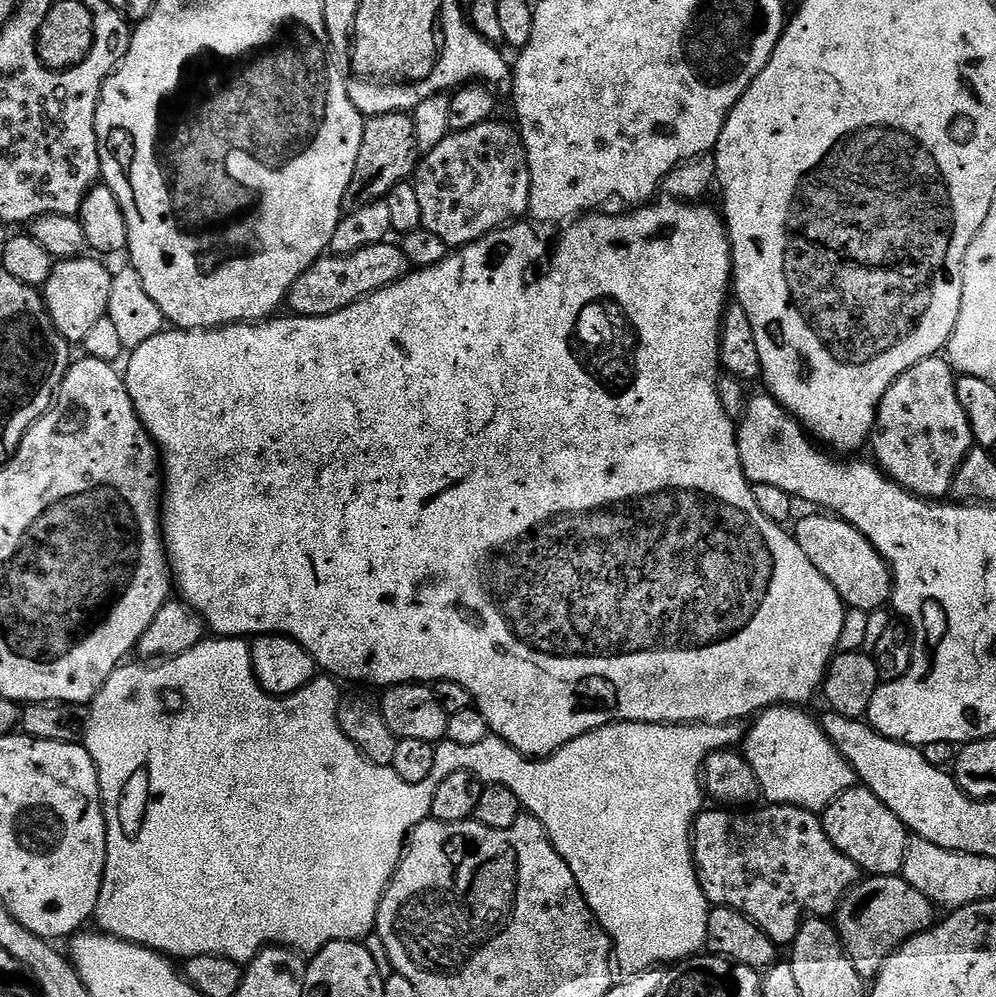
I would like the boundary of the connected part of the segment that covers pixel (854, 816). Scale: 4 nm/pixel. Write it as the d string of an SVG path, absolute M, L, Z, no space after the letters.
M863 786L848 788L846 794L842 794L822 814L824 829L850 858L865 873L874 876L895 876L903 870L904 859L906 858L910 833L903 822L891 812L870 789Z

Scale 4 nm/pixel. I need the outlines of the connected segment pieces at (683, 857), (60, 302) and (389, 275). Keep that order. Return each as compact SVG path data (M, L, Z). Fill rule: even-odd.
M205 638L198 646L194 646L194 650L186 650L186 654L165 659L155 666L132 663L128 662L116 668L114 674L110 674L108 681L100 687L100 692L90 701L82 737L82 743L87 748L100 779L100 802L104 805L104 821L108 827L106 834L108 857L94 917L95 927L105 936L116 936L131 944L140 944L143 948L152 948L155 952L163 952L169 958L224 956L241 966L247 966L263 948L269 946L283 946L301 954L315 954L335 940L360 942L365 939L367 950L378 966L379 976L383 980L388 980L394 974L394 969L389 955L386 954L385 943L382 942L381 936L374 932L376 915L384 891L388 889L388 881L400 864L400 857L406 851L413 830L423 820L429 819L434 802L434 790L438 790L438 786L442 786L442 782L446 782L450 774L474 772L485 786L497 784L514 790L514 794L518 794L520 799L521 809L538 822L542 822L554 850L558 850L566 866L570 866L596 920L608 931L614 949L615 963L619 971L620 968L624 971L625 977L648 972L657 966L665 966L664 964L670 963L671 960L687 961L705 947L710 905L698 882L696 860L692 856L696 817L700 815L705 807L704 800L706 801L702 769L704 761L713 752L737 747L736 743L744 736L743 730L740 729L743 727L739 723L608 724L605 728L587 732L582 738L570 741L550 758L524 756L518 750L514 750L514 746L510 746L501 736L491 734L475 746L458 746L445 739L436 744L434 770L430 778L426 778L426 782L411 784L402 782L402 778L398 778L398 774L390 766L367 760L358 750L358 746L354 746L354 742L346 738L338 722L338 706L342 699L342 691L340 692L341 685L335 679L313 680L298 693L298 698L271 696L254 674L252 649L247 639Z
M85 254L75 256L73 260L53 263L50 278L44 283L42 289L44 305L48 308L58 334L62 334L62 338L66 338L69 345L83 345L86 334L90 334L92 327L103 316L108 315L110 286L114 272L100 260L103 259L92 254Z
M392 243L366 246L366 250L358 250L349 256L321 256L302 278L298 278L298 282L294 282L294 286L290 286L287 307L292 307L289 309L298 316L322 318L326 314L338 314L338 310L346 310L346 306L398 282L408 275L410 265L403 247Z

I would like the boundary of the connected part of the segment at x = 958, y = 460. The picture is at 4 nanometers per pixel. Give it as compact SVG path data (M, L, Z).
M940 356L926 358L906 370L886 390L870 437L880 471L929 502L943 501L951 493L954 478L974 447L966 410L958 402L957 379L951 363Z

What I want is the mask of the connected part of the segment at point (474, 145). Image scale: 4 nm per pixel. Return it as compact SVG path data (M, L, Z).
M493 118L482 122L478 126L470 126L470 130L451 131L446 138L442 138L442 142L438 142L438 146L434 146L434 150L423 153L422 159L416 165L414 185L418 194L419 209L422 210L422 226L426 230L430 230L430 234L434 234L437 238L442 238L442 242L446 242L449 249L459 250L465 248L467 244L472 244L475 240L481 240L486 234L519 221L516 220L519 216L522 216L522 218L528 216L528 203L530 202L530 170L528 169L528 159L526 158L524 142L520 138L519 131L511 123L509 124L503 124L500 118Z

